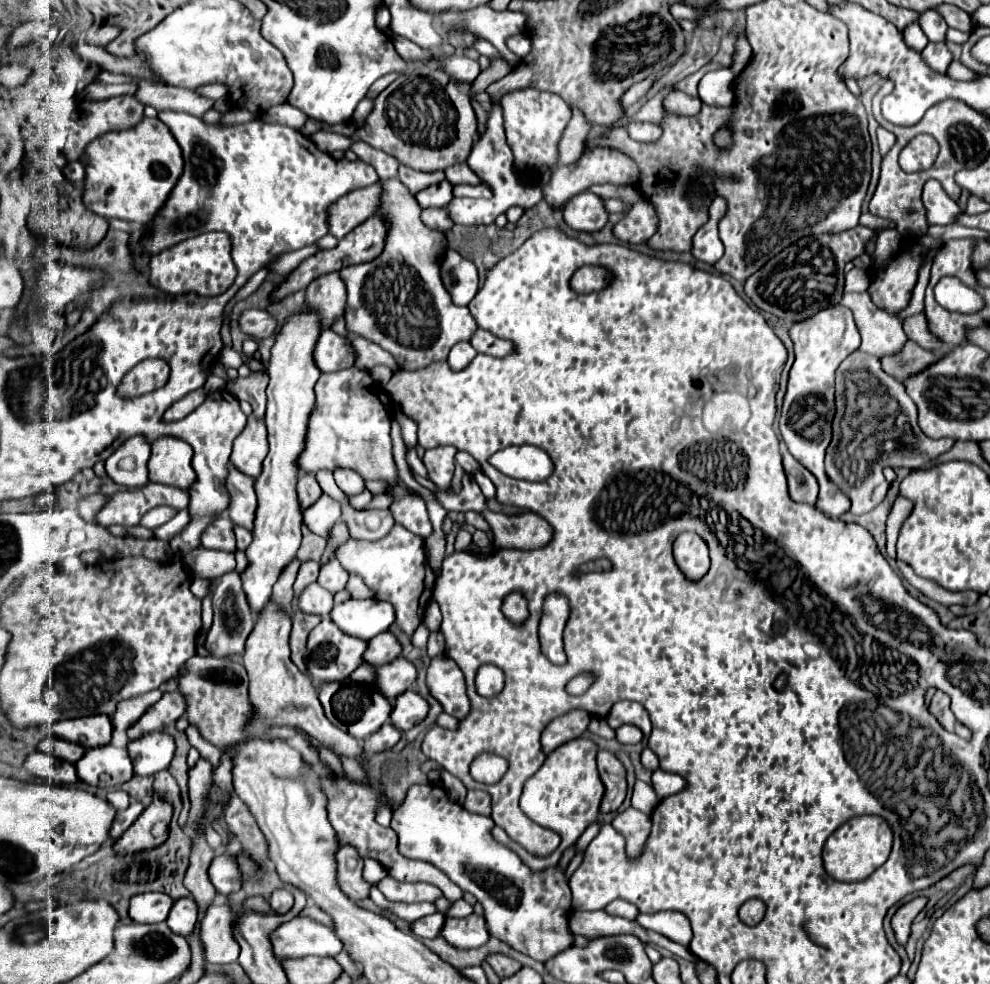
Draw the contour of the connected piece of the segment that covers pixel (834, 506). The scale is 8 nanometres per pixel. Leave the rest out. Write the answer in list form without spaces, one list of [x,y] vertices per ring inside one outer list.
[[[835,304],[817,312],[807,320],[795,322],[789,328],[789,336],[795,348],[795,364],[791,366],[789,372],[787,394],[779,418],[779,430],[793,458],[801,462],[819,482],[819,498],[815,506],[821,512],[839,518],[849,510],[851,504],[849,498],[825,474],[823,458],[825,458],[825,448],[829,446],[831,440],[831,420],[835,416],[835,398],[833,398],[835,370],[847,356],[859,348],[860,334],[851,310],[841,304]]]

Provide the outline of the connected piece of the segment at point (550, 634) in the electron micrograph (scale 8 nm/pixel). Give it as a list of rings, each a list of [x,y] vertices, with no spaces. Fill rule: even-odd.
[[[553,592],[545,598],[543,616],[539,622],[539,640],[543,654],[554,664],[563,665],[567,661],[564,651],[563,628],[569,618],[569,600],[567,596]]]

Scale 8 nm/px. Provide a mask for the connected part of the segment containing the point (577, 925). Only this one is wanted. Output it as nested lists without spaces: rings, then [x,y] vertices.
[[[573,912],[571,914],[571,930],[585,938],[613,936],[613,934],[632,933],[643,943],[653,943],[669,950],[675,956],[695,962],[697,958],[688,947],[671,941],[667,937],[641,927],[636,921],[609,916],[607,912]]]

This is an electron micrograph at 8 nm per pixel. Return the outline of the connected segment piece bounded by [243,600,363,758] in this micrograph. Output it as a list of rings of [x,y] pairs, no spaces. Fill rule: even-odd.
[[[269,600],[269,604],[259,612],[257,624],[247,638],[243,664],[249,674],[251,704],[255,704],[255,712],[259,712],[259,728],[263,728],[263,724],[295,726],[315,736],[337,756],[345,754],[351,758],[359,758],[363,752],[363,746],[359,746],[359,740],[335,728],[327,720],[327,716],[323,714],[323,706],[319,704],[317,690],[311,686],[309,678],[301,674],[299,668],[291,662],[289,632],[291,632],[291,616],[283,608],[279,608],[273,600]]]

